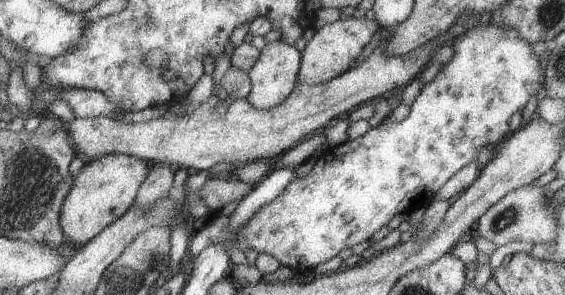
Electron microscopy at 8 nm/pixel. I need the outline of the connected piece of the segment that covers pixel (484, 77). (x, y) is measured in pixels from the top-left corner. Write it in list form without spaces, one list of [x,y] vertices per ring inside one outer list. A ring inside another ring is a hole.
[[[491,20],[487,24],[481,24],[471,29],[465,35],[462,35],[462,37],[455,39],[452,47],[455,51],[455,56],[447,64],[443,65],[432,81],[429,81],[423,87],[421,94],[419,94],[417,100],[410,107],[410,112],[405,119],[401,122],[393,122],[393,120],[387,119],[381,126],[370,128],[364,135],[354,140],[347,141],[341,144],[341,146],[335,146],[335,148],[330,146],[327,150],[322,151],[309,174],[303,178],[295,178],[279,198],[275,198],[271,204],[267,204],[265,208],[261,208],[247,222],[247,226],[241,228],[236,246],[242,251],[252,249],[256,250],[259,254],[275,256],[282,266],[296,269],[298,273],[302,270],[312,270],[315,266],[319,266],[319,264],[335,258],[343,250],[369,240],[375,232],[381,230],[383,226],[387,226],[397,214],[408,214],[409,216],[418,208],[424,210],[433,202],[433,197],[445,186],[445,182],[449,178],[453,178],[461,168],[465,168],[471,162],[477,162],[477,156],[479,156],[481,148],[491,146],[490,144],[497,144],[497,142],[503,142],[505,136],[511,132],[511,128],[509,128],[511,116],[517,111],[522,112],[525,104],[531,100],[531,96],[536,96],[541,85],[542,87],[545,86],[544,82],[541,82],[541,64],[539,64],[538,54],[533,52],[533,46],[519,34],[519,30],[515,30],[511,26],[501,26]]]

